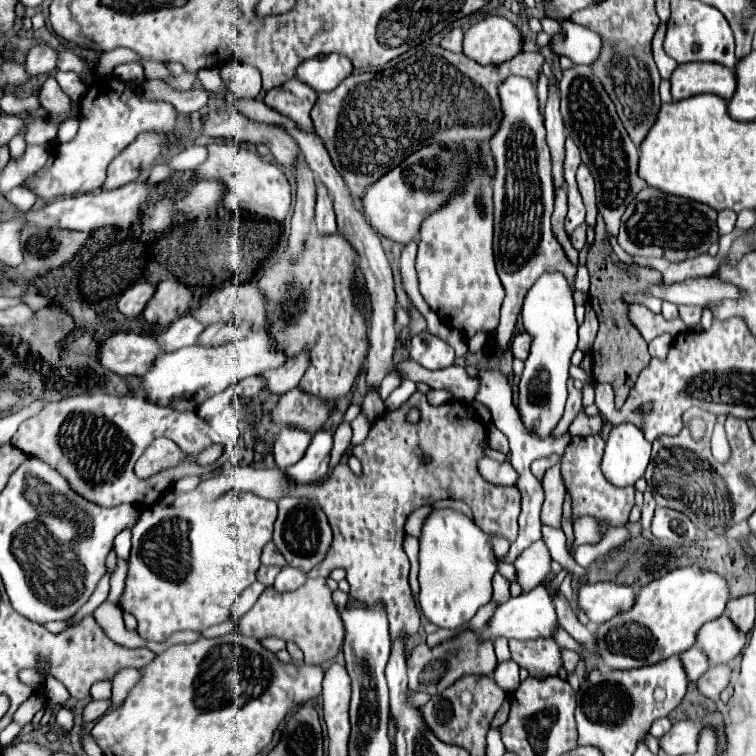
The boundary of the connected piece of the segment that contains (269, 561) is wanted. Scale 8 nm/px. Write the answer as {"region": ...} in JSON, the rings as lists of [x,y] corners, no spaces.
{"region":[[[268,542],[268,546],[264,546],[264,550],[262,550],[262,564],[280,567],[287,565],[284,557],[276,550],[276,546],[272,542]]]}

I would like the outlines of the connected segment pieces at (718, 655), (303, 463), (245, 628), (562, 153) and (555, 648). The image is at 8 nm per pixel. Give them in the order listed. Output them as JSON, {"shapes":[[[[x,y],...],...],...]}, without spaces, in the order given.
{"shapes":[[[[720,616],[716,622],[708,622],[702,630],[700,630],[700,638],[696,642],[710,658],[712,664],[724,664],[734,660],[746,640],[744,640],[744,632],[730,620],[730,616]]],[[[316,432],[304,458],[294,466],[288,466],[284,472],[290,484],[318,484],[328,474],[328,458],[333,446],[330,432]]],[[[322,580],[320,590],[264,590],[258,602],[244,614],[240,622],[240,634],[248,634],[256,640],[264,636],[276,636],[286,642],[294,642],[304,652],[306,664],[324,664],[334,660],[344,642],[344,622],[332,602],[332,590],[328,588],[326,580]]],[[[550,88],[548,94],[548,104],[546,104],[546,142],[550,146],[550,156],[552,156],[552,182],[554,188],[564,188],[564,158],[566,158],[566,148],[564,148],[566,132],[562,124],[562,114],[560,114],[560,98],[554,88]]],[[[538,638],[538,640],[510,640],[512,660],[530,672],[534,678],[556,676],[562,668],[562,652],[556,640]]]]}

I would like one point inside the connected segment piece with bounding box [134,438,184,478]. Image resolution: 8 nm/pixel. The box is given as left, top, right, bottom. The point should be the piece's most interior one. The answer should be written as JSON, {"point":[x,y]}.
{"point":[163,453]}

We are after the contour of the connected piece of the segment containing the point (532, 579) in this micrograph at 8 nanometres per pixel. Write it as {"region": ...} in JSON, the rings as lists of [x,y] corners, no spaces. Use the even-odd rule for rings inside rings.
{"region":[[[542,540],[534,542],[516,558],[514,568],[518,572],[518,584],[522,586],[522,592],[532,590],[546,580],[546,576],[550,574],[550,560],[552,558]]]}

